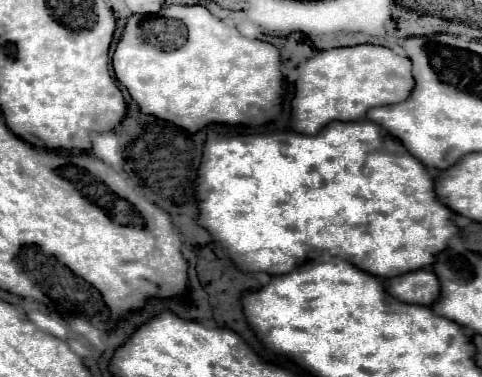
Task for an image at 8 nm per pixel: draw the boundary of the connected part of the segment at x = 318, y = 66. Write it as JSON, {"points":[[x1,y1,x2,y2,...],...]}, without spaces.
{"points":[[353,46,353,48,333,48,317,52,315,56,307,58,303,64,297,66,299,78,295,80,295,96,291,100,291,126,295,132,301,134,317,134,323,126,333,120,353,122,365,118,369,108,397,104,403,102,413,90,413,76,411,76,411,62,403,54,395,54,383,46]]}

